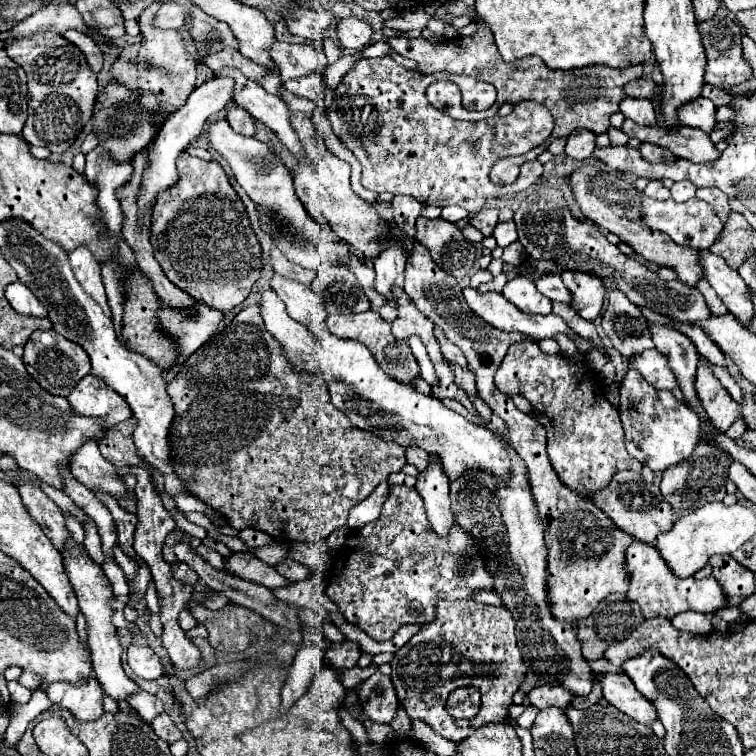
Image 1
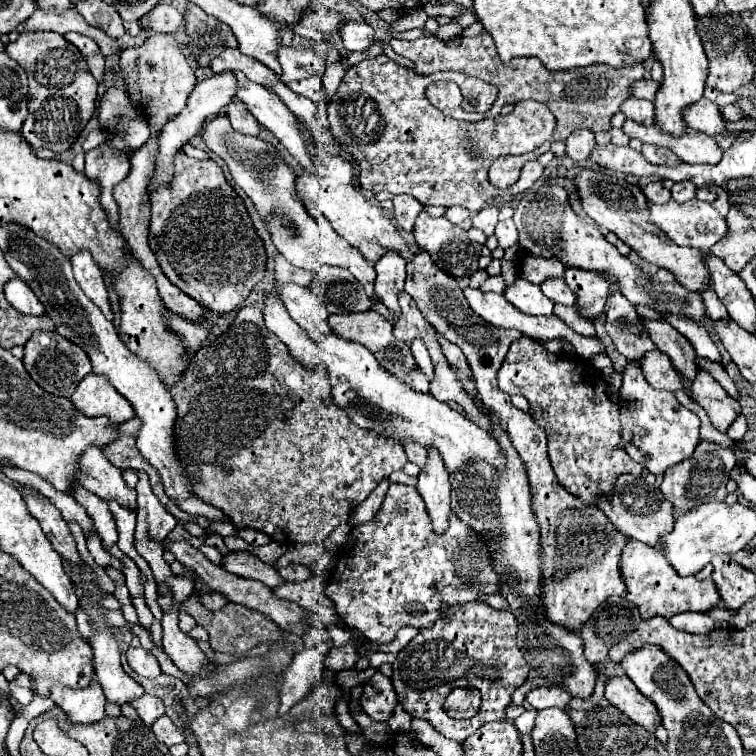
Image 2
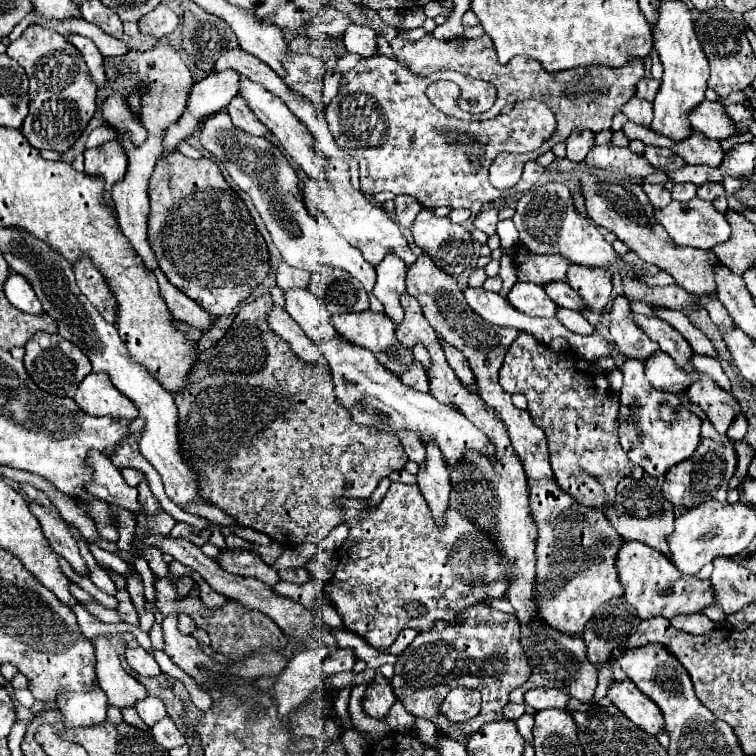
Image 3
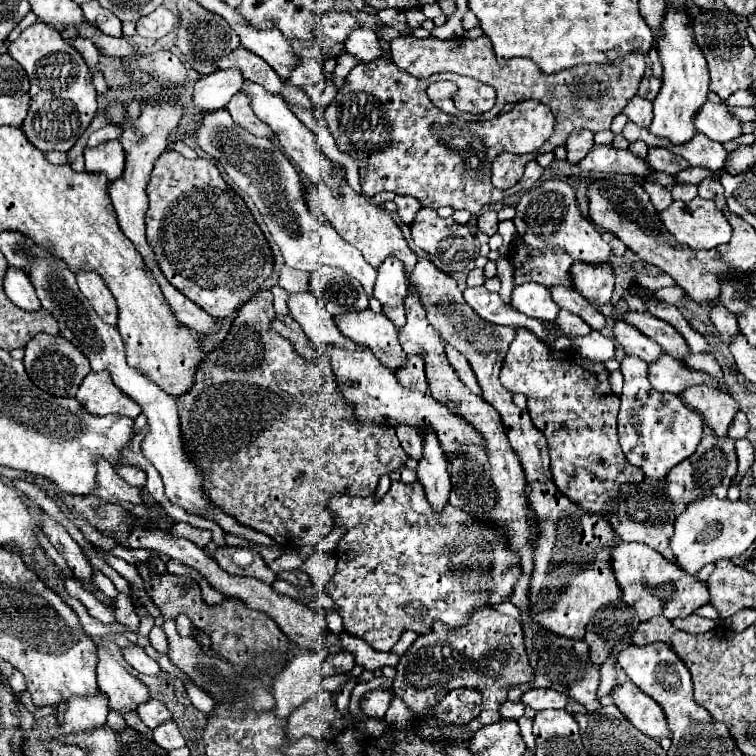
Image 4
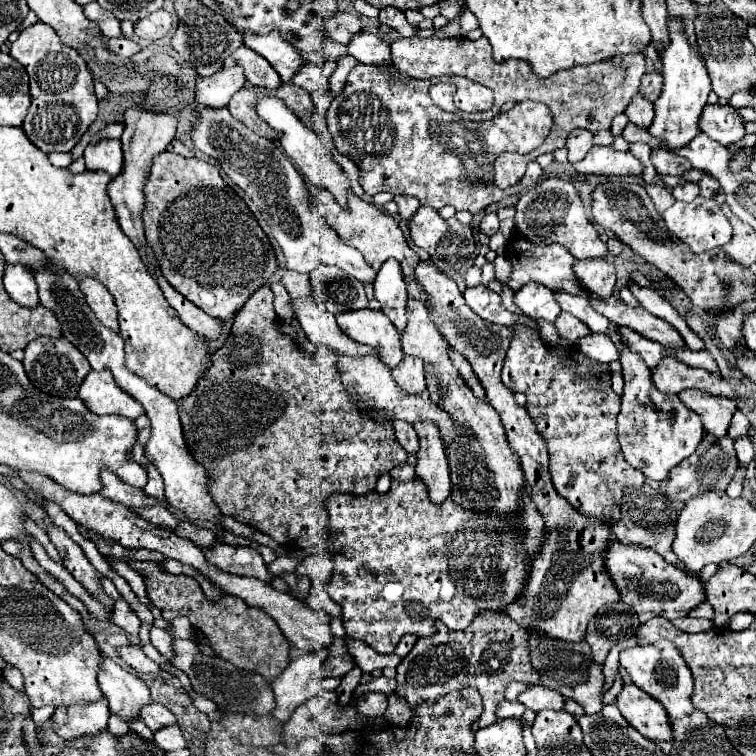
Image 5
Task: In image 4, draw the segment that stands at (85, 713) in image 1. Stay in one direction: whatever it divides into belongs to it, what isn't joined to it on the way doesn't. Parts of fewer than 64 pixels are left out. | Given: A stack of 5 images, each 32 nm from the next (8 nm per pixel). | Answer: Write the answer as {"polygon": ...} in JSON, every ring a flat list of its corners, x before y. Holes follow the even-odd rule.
{"polygon":[[98,692,96,696,72,696,66,702,56,706,60,712,60,732,78,732,78,730,92,730,106,724,108,716,108,698]]}

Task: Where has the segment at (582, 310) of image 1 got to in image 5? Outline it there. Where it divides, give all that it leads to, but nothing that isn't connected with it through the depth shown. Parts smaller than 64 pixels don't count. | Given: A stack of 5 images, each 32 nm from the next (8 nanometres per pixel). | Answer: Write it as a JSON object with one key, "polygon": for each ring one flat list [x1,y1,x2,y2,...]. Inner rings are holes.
{"polygon":[[576,260,574,274,588,296,608,300,614,292,614,264,610,260]]}

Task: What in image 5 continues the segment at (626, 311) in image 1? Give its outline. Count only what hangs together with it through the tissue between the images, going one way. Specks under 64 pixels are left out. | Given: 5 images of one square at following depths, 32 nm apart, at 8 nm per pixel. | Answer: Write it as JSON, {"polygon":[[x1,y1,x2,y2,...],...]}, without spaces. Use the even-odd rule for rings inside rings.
{"polygon":[[618,326,618,336,620,336,620,342,624,342,624,346,628,346,632,352,640,354,642,360,648,364,648,368,654,368,660,358,662,358,662,346,640,336,638,332,634,332,632,328,626,328,626,326]]}

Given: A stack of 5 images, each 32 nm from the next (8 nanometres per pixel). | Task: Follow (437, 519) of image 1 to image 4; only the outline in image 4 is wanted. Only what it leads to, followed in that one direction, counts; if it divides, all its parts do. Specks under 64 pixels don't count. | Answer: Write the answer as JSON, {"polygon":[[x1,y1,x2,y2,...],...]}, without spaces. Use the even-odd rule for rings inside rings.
{"polygon":[[432,432,424,438,424,458,418,462,418,482,424,488,426,500,434,508,434,512,442,512,448,504,450,494,450,474,448,474,448,460]]}

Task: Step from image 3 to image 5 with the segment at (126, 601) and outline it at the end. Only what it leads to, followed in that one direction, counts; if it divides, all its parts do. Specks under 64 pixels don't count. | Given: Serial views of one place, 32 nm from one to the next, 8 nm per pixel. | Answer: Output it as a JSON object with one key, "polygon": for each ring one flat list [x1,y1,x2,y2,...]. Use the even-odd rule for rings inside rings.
{"polygon":[[124,596,118,598,118,602,114,604,114,612,112,612,112,622,116,626,120,626,122,630,126,630,128,634,138,634,140,628,140,618,134,614,134,610,130,608,130,604,126,602]]}

